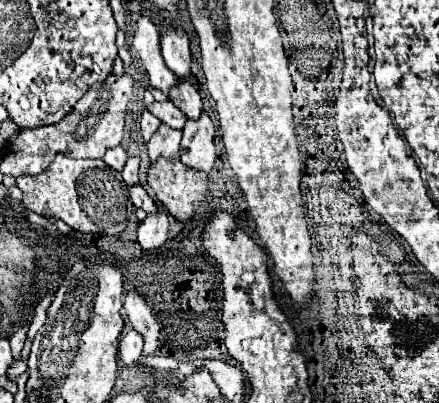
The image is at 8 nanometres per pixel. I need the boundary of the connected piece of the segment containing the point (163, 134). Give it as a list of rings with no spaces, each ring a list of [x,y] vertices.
[[[162,124],[158,128],[158,134],[152,134],[150,142],[146,144],[148,154],[150,154],[150,162],[154,164],[160,156],[174,160],[180,154],[180,140],[182,140],[182,130]]]

